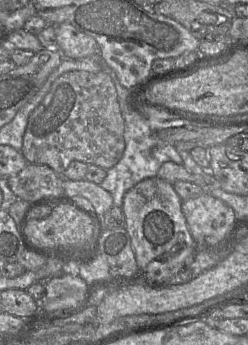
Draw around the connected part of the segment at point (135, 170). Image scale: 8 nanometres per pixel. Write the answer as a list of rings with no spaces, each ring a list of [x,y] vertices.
[[[104,61],[102,71],[109,74],[115,84],[120,110],[125,122],[125,150],[120,161],[107,170],[107,175],[100,186],[112,195],[115,206],[122,207],[125,193],[140,181],[157,176],[157,172],[163,163],[171,161],[183,165],[183,161],[179,152],[173,146],[157,138],[156,132],[149,125],[149,120],[130,108],[127,101],[128,89],[119,83],[113,70]]]

